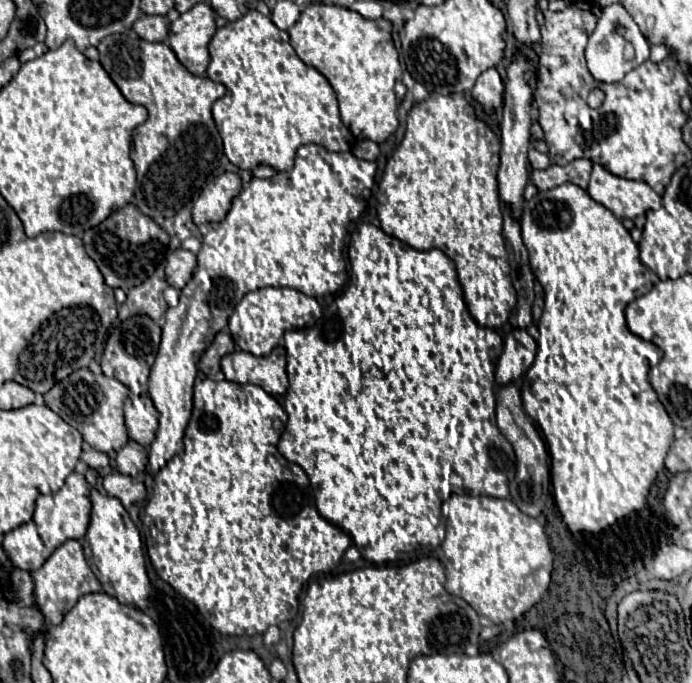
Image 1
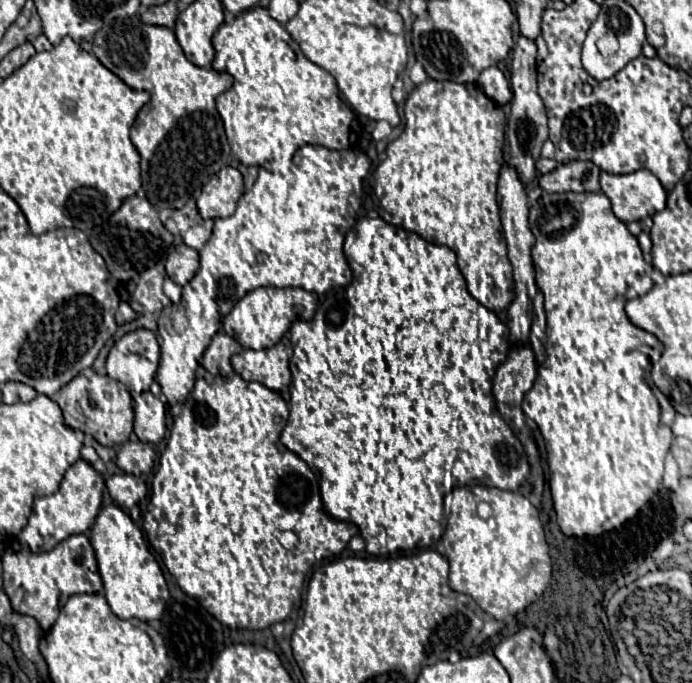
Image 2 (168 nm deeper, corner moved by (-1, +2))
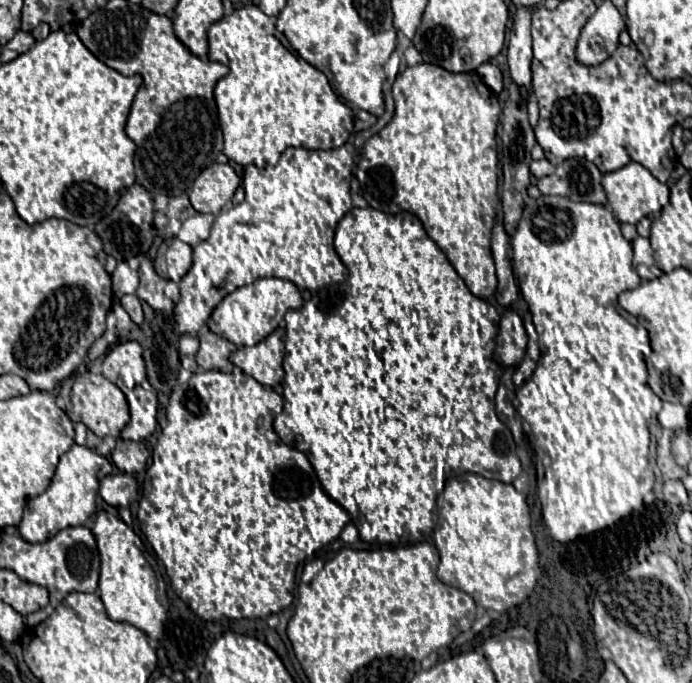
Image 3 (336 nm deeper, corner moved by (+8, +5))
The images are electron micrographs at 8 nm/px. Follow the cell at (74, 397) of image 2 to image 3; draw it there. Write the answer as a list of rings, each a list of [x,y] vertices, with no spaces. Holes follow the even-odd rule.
[[[87,372],[89,378],[87,382],[77,382],[77,378],[73,378],[73,386],[71,386],[71,410],[67,410],[69,418],[73,422],[83,422],[89,430],[93,430],[97,436],[119,436],[119,432],[125,428],[125,424],[129,422],[129,404],[125,394],[113,384],[109,382],[105,376],[101,374],[91,374]]]

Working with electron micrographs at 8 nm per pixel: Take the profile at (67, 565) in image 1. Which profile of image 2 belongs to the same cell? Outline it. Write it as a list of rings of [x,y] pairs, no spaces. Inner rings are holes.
[[[72,535],[58,543],[52,551],[42,555],[34,555],[22,547],[10,551],[8,547],[20,545],[16,539],[8,539],[6,543],[6,551],[2,555],[4,591],[10,597],[14,611],[34,617],[44,631],[48,631],[56,623],[60,609],[64,607],[68,597],[78,593],[102,593],[104,589],[96,567],[94,549],[86,535]]]

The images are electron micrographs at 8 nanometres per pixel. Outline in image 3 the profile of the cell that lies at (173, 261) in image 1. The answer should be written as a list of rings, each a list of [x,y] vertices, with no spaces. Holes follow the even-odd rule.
[[[179,238],[164,241],[154,259],[154,268],[158,259],[163,259],[162,266],[166,277],[173,282],[179,282],[191,268],[191,246],[181,242]]]

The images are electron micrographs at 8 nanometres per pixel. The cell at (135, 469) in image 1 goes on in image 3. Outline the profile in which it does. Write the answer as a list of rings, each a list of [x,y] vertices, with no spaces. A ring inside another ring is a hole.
[[[117,438],[117,448],[111,454],[113,464],[127,474],[135,474],[145,470],[149,458],[149,450],[145,448],[143,442],[133,442],[133,440],[121,440]]]

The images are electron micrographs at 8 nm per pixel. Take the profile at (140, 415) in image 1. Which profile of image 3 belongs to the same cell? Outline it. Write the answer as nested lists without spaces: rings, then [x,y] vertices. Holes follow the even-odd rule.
[[[137,386],[133,390],[127,388],[125,396],[131,408],[131,420],[121,430],[121,438],[123,440],[149,438],[157,428],[157,394]]]

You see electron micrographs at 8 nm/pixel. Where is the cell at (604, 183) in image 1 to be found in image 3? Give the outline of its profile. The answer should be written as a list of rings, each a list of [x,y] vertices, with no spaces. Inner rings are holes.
[[[627,164],[615,172],[609,172],[603,176],[603,188],[609,198],[609,206],[617,214],[621,222],[637,224],[645,216],[655,216],[661,212],[661,207],[669,203],[670,188],[655,178],[647,168],[641,164]]]

